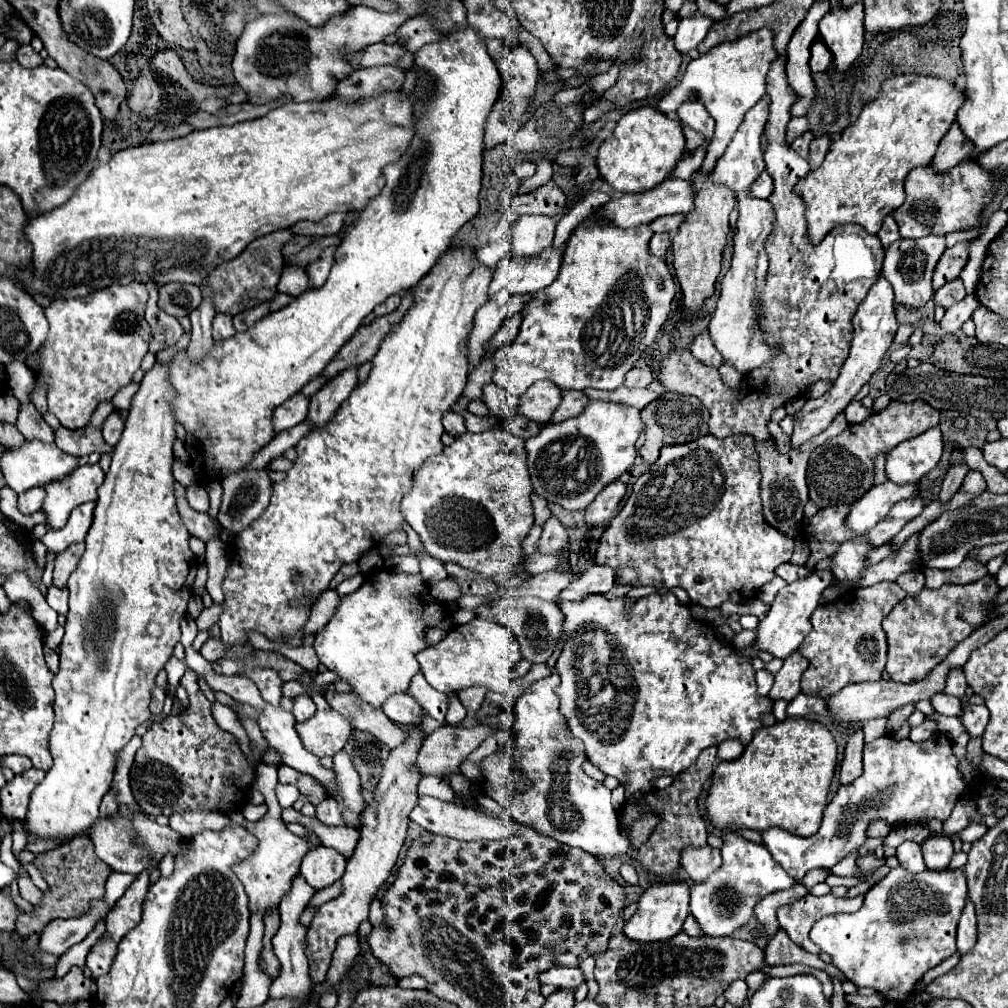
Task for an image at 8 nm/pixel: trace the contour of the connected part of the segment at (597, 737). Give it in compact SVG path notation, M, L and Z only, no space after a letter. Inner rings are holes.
M671 592L665 594L651 594L647 598L641 598L633 604L631 614L623 614L623 598L617 600L607 600L603 594L601 596L587 596L585 600L579 600L577 604L561 604L561 612L565 614L565 624L563 624L563 634L567 636L567 642L563 644L561 656L557 660L557 674L561 676L561 684L557 686L557 696L561 700L561 714L569 720L571 726L571 734L575 738L581 738L585 744L585 754L587 760L591 764L595 764L603 774L613 776L619 780L619 784L625 788L625 796L627 802L635 802L635 800L643 800L645 792L653 790L653 780L659 776L677 776L679 772L683 772L685 768L689 768L697 756L701 754L701 750L709 748L709 746L717 746L727 738L737 738L741 744L749 744L751 736L755 730L761 728L761 714L769 714L773 700L769 698L761 698L757 694L757 684L755 684L755 670L751 666L749 660L737 656L739 652L729 644L729 642L721 642L717 638L717 630L709 624L701 624L695 622L689 614L689 606L681 606L677 602L677 598ZM591 674L597 674L601 678L599 688L591 688L591 684L579 684L577 680L585 680Z

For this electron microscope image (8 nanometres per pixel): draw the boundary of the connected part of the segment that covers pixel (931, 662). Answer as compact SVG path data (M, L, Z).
M985 576L971 584L945 584L939 590L923 588L915 596L905 596L883 620L883 630L889 642L887 672L893 682L911 684L927 676L955 644L965 640L969 632L979 628L995 610L989 600L995 598L999 586L993 576Z

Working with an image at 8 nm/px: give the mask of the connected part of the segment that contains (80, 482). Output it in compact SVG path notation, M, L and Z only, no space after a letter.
M99 464L77 466L71 474L63 478L63 482L45 484L45 500L41 510L47 516L47 526L51 530L61 530L71 514L71 510L79 504L97 500L97 488L103 482L103 470Z

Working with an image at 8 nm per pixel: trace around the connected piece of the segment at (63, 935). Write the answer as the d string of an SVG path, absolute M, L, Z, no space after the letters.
M97 900L97 902L93 902L93 916L51 920L41 932L41 948L55 956L65 954L73 944L81 942L91 932L91 928L97 924L99 916L103 916L105 912L107 912L105 902Z

